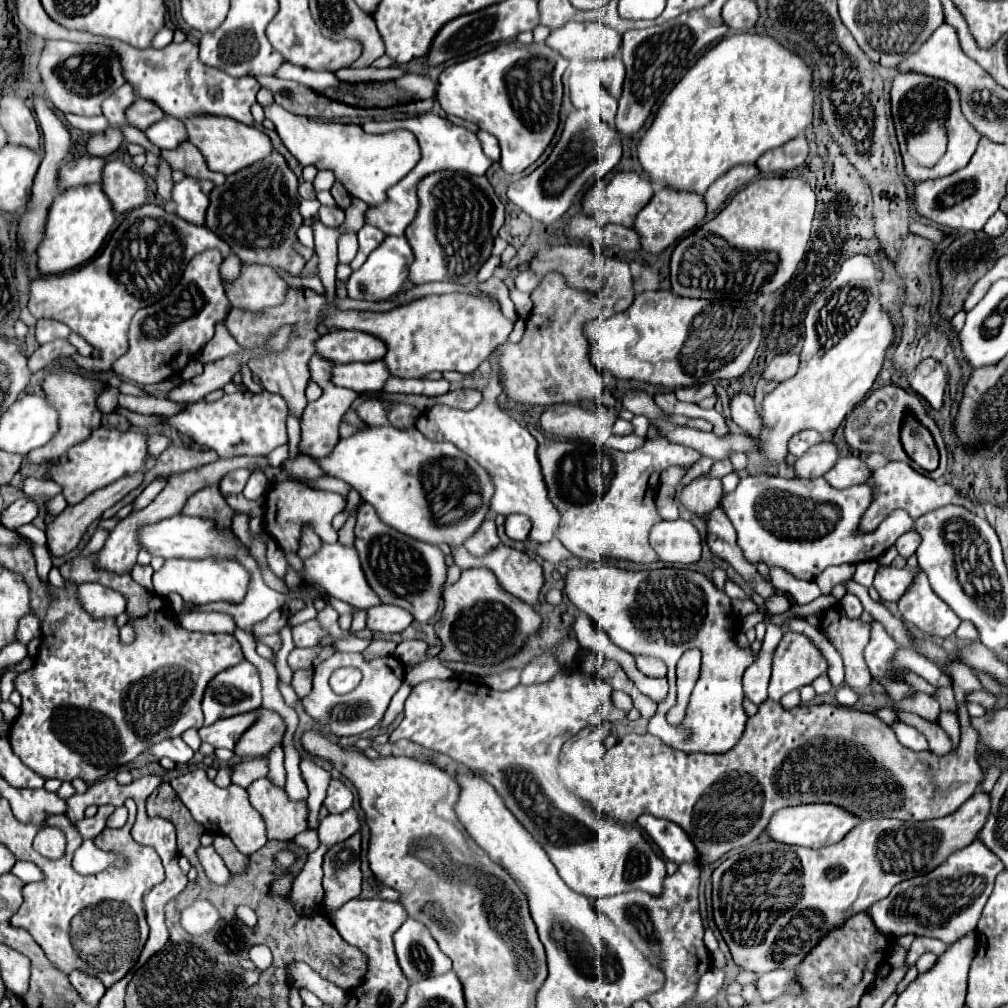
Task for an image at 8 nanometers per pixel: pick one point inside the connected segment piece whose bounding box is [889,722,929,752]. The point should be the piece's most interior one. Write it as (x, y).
(908, 736)

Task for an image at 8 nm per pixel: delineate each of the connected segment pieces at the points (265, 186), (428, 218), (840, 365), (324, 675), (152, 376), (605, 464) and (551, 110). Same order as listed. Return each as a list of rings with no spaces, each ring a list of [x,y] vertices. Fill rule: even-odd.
[[[273,152],[269,162],[257,162],[257,166],[229,176],[223,186],[213,188],[209,200],[205,226],[227,242],[243,264],[247,258],[253,264],[279,266],[293,276],[301,274],[305,260],[293,250],[295,230],[303,224],[297,212],[297,176],[279,152]]]
[[[433,172],[427,178],[421,178],[417,184],[417,196],[419,196],[419,210],[413,218],[413,222],[407,226],[405,236],[409,238],[409,244],[415,252],[415,262],[409,270],[409,280],[419,286],[425,282],[455,282],[455,284],[471,284],[475,280],[477,270],[487,262],[493,250],[493,240],[497,238],[499,228],[505,222],[505,208],[497,194],[493,192],[493,186],[485,176],[471,176],[467,172]]]
[[[869,302],[869,310],[861,314],[861,322],[833,346],[833,350],[821,350],[817,346],[817,334],[813,334],[813,322],[805,318],[805,344],[801,352],[799,372],[781,382],[763,400],[763,420],[767,424],[763,442],[763,462],[781,464],[787,454],[787,440],[797,430],[817,430],[821,434],[831,434],[845,416],[867,396],[873,388],[877,374],[883,368],[887,350],[895,342],[895,324],[891,316],[883,310],[881,302]]]
[[[335,652],[331,658],[321,662],[319,666],[315,666],[313,690],[311,690],[309,696],[303,698],[303,708],[309,716],[313,716],[317,722],[321,722],[325,728],[329,728],[331,734],[335,734],[339,738],[341,736],[359,736],[359,734],[363,734],[365,730],[371,730],[373,726],[377,726],[383,720],[383,714],[385,714],[393,694],[403,684],[403,676],[405,676],[403,674],[403,664],[395,656],[391,656],[391,660],[387,656],[365,660],[361,652],[351,652],[351,654]],[[343,666],[359,668],[361,674],[363,674],[363,680],[359,682],[355,692],[339,696],[331,690],[329,678],[337,668],[343,668]]]
[[[215,250],[197,254],[169,298],[139,310],[133,316],[129,328],[129,350],[113,364],[113,372],[121,380],[131,380],[141,386],[157,384],[181,372],[181,368],[213,338],[215,322],[225,318],[225,310],[229,306],[219,276],[221,262],[223,258]]]
[[[553,438],[539,444],[537,456],[549,500],[561,514],[555,538],[581,560],[625,558],[633,562],[657,560],[647,534],[649,526],[661,520],[655,510],[659,474],[669,466],[693,466],[699,458],[697,450],[671,444],[665,438],[651,438],[633,452],[595,446],[589,440]]]
[[[507,42],[493,50],[447,66],[439,76],[437,100],[445,114],[475,122],[499,140],[501,168],[507,174],[521,174],[549,146],[559,124],[563,98],[561,76],[567,60],[545,44]]]

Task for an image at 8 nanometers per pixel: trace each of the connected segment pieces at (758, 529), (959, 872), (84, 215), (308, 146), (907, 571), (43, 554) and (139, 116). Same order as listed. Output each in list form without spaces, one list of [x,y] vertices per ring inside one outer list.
[[[757,474],[757,476],[741,478],[733,492],[723,494],[719,508],[733,522],[733,528],[737,532],[737,544],[743,550],[743,556],[749,564],[757,566],[759,562],[763,562],[769,568],[783,568],[785,572],[793,574],[797,580],[813,580],[827,566],[879,560],[887,552],[887,548],[897,542],[901,534],[913,528],[913,520],[909,518],[909,514],[897,508],[873,532],[861,532],[859,530],[861,518],[871,506],[871,502],[873,502],[873,488],[869,484],[837,490],[829,486],[825,478],[803,480],[803,478],[783,478],[775,474]]]
[[[977,840],[951,854],[949,860],[937,866],[937,870],[895,886],[889,898],[869,908],[869,914],[883,934],[893,934],[897,938],[903,934],[931,936],[945,944],[953,944],[957,938],[965,936],[965,932],[975,930],[981,910],[993,892],[995,878],[1003,868],[1003,862],[981,840]]]
[[[85,184],[67,188],[63,194],[57,196],[49,210],[49,222],[45,226],[45,242],[37,248],[37,266],[43,274],[59,274],[71,268],[77,268],[91,260],[101,244],[105,242],[107,234],[113,230],[117,216],[113,204],[109,202],[103,184]]]
[[[275,102],[263,106],[265,118],[275,124],[275,132],[287,146],[287,150],[303,166],[315,166],[317,170],[331,170],[345,190],[363,200],[369,208],[375,208],[387,200],[387,190],[395,186],[421,158],[417,140],[407,130],[395,130],[387,134],[367,134],[355,124],[322,122],[305,116],[295,116],[277,106]]]
[[[879,566],[873,586],[879,592],[881,600],[885,602],[897,602],[901,594],[911,586],[913,582],[913,570],[911,568],[895,568],[895,566]]]
[[[27,542],[29,548],[31,548],[31,554],[35,556],[35,562],[37,562],[37,574],[41,576],[41,580],[47,580],[47,574],[51,570],[51,556],[47,552],[45,546],[39,546],[35,542]]]
[[[137,98],[137,102],[133,102],[133,106],[129,108],[129,124],[137,126],[139,130],[145,130],[149,124],[161,120],[165,116],[165,112],[151,100],[145,98]]]

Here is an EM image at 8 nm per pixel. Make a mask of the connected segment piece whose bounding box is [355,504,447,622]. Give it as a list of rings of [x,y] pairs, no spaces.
[[[361,504],[355,526],[355,548],[359,552],[365,578],[375,594],[381,598],[381,602],[389,602],[409,610],[417,622],[427,622],[435,616],[443,598],[443,584],[447,578],[445,554],[439,546],[415,540],[389,528],[379,520],[373,506]]]

